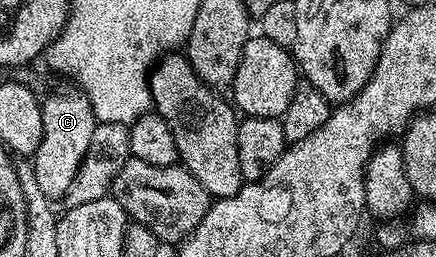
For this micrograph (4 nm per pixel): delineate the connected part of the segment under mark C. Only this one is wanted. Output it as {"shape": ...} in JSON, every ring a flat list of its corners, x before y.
{"shape":[[70,88,41,98,44,139,40,139,40,147,36,147,32,155,32,164,40,191,51,199,65,198,68,187,72,187,72,179,76,179,84,155,88,155,88,143,92,143,92,131,96,124,92,103,85,93]]}

